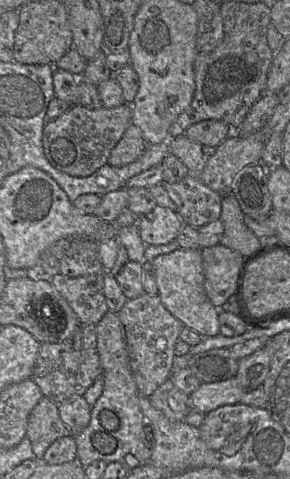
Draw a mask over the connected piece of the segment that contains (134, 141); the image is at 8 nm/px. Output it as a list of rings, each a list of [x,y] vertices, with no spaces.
[[[131,124],[111,151],[107,163],[114,167],[133,163],[143,155],[146,145],[141,129]]]

